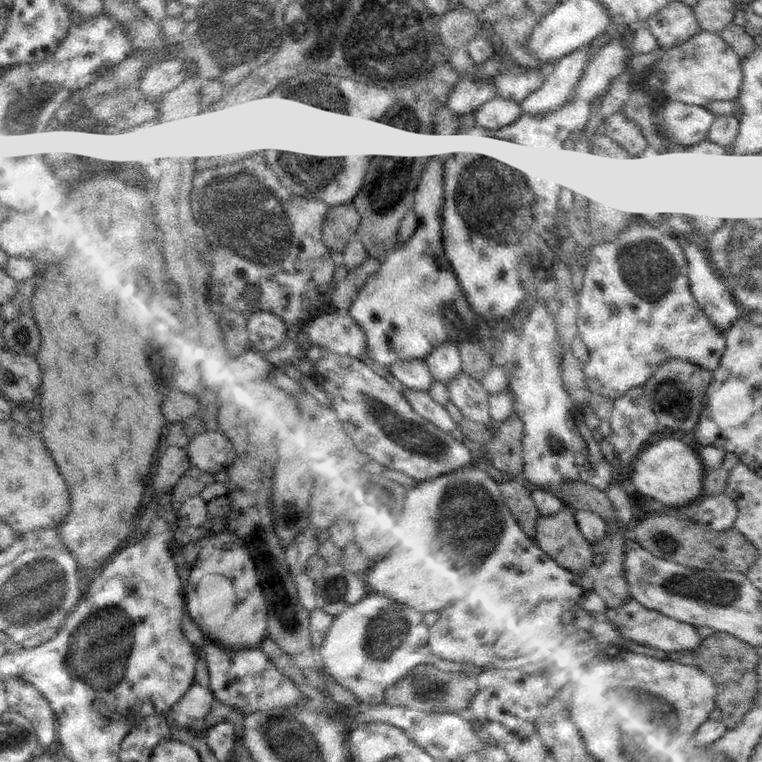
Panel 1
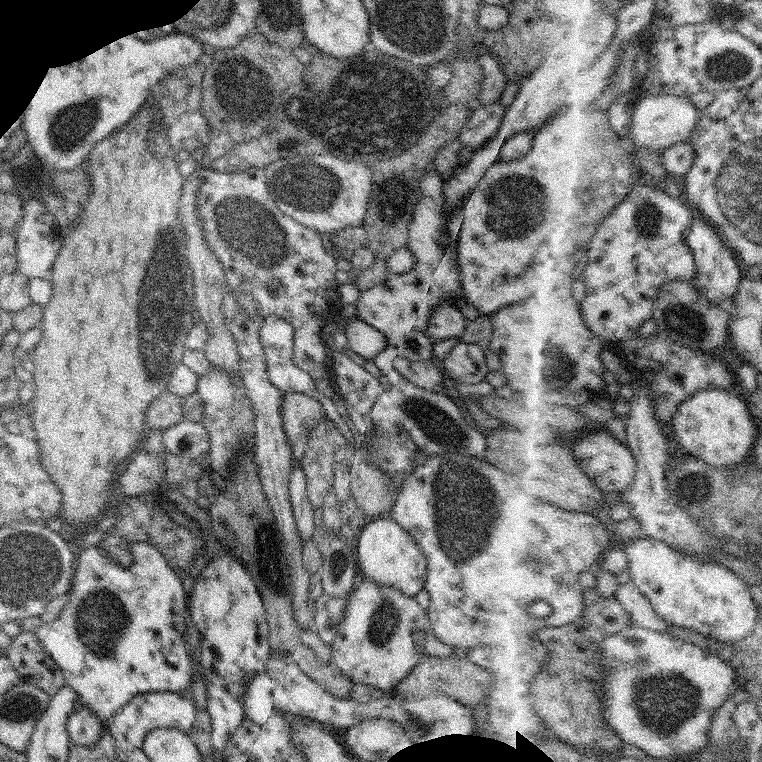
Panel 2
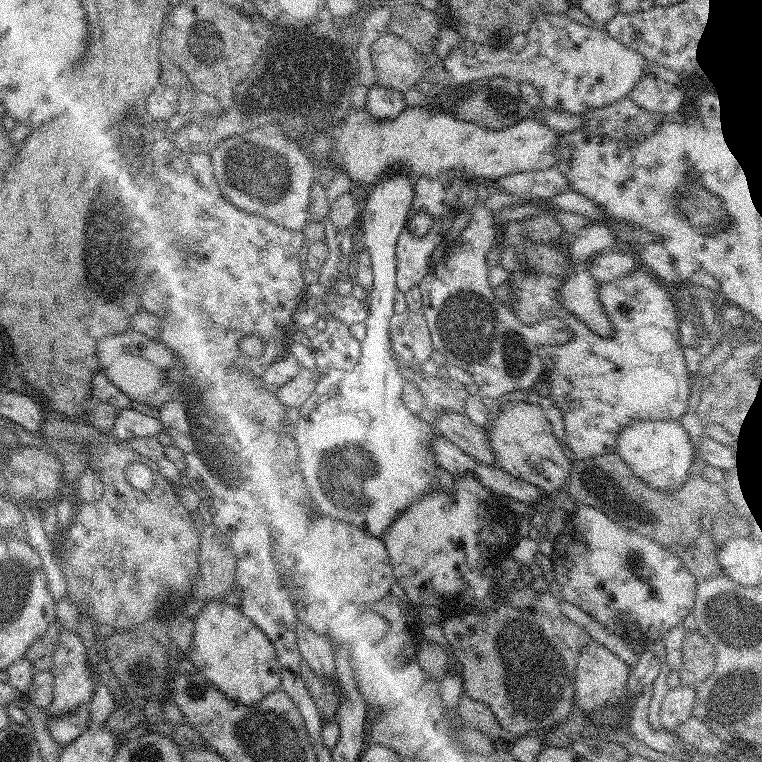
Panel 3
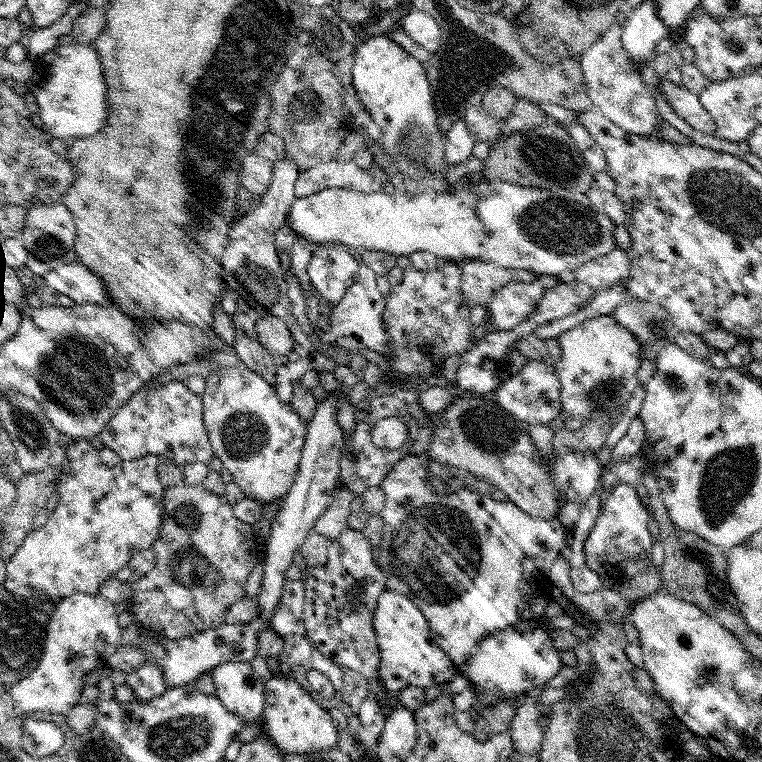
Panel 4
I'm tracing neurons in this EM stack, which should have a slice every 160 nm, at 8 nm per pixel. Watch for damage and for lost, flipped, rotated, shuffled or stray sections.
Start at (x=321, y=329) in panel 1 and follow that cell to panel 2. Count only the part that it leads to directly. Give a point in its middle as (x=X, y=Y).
(x=366, y=341)

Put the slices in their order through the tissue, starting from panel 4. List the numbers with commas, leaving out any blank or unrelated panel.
4, 3, 2, 1

